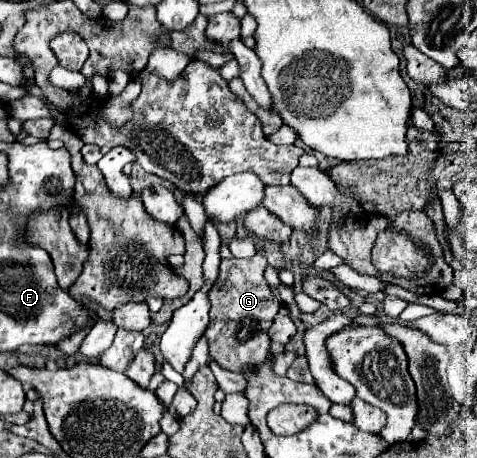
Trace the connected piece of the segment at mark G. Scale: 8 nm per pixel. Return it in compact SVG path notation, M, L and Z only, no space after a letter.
M255 254L249 260L227 258L221 260L219 278L209 290L209 326L205 330L205 338L209 340L209 350L215 362L231 372L239 372L251 368L255 364L265 362L271 346L269 328L281 302L275 298L273 290L263 280L263 270L267 266L267 258Z

